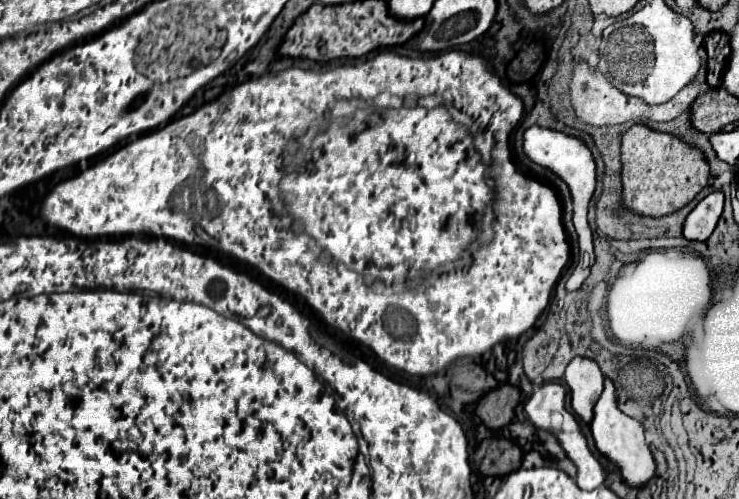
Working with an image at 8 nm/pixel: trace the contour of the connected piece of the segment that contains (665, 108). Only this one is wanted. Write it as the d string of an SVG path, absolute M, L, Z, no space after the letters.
M581 60L581 62L575 64L573 74L571 74L569 96L571 96L571 106L575 110L575 118L579 122L595 126L595 128L605 128L605 126L617 126L617 124L623 124L623 122L629 122L629 120L641 120L641 118L647 118L647 120L653 120L653 122L673 120L673 118L677 118L679 114L683 114L691 108L691 104L699 96L699 88L697 88L697 84L691 82L687 88L683 88L669 102L659 104L659 106L649 106L647 102L643 102L639 98L631 98L631 96L625 96L623 92L615 90L615 86L611 86L603 74L593 72L589 68L589 64Z

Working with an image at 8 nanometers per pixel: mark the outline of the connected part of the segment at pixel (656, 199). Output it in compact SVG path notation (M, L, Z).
M643 124L631 126L621 142L621 184L623 206L639 216L659 218L689 204L709 180L709 164L703 152L687 146L679 138L655 132Z

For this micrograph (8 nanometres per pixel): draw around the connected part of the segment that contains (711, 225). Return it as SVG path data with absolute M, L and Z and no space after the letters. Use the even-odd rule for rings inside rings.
M713 192L705 196L685 218L683 236L687 240L705 242L713 234L721 212L723 212L723 192Z

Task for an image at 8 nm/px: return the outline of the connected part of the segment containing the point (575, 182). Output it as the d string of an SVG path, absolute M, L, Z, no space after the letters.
M529 126L523 134L523 152L531 162L551 170L569 186L569 192L573 198L573 226L579 236L579 252L581 252L581 256L591 258L593 236L591 236L591 228L587 224L587 208L589 208L589 200L591 200L595 184L597 184L597 174L595 174L595 162L593 162L589 148L579 138L567 136L563 132L541 128L541 126Z

